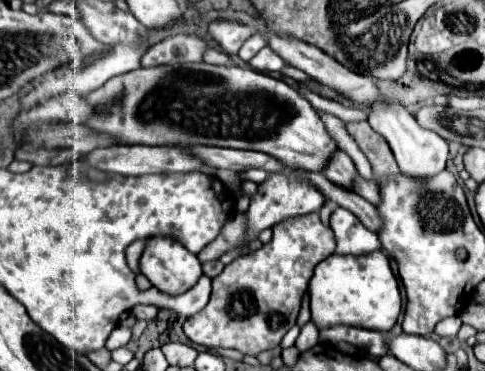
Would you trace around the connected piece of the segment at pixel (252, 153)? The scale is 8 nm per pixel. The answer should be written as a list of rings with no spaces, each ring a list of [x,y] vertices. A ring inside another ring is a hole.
[[[113,46],[105,54],[101,54],[93,64],[89,64],[85,68],[73,70],[73,68],[63,66],[63,68],[57,68],[53,72],[47,72],[45,78],[27,96],[21,98],[21,108],[23,110],[29,108],[29,106],[35,106],[35,104],[39,104],[39,102],[43,102],[43,100],[47,100],[55,94],[61,94],[61,92],[67,92],[67,90],[75,88],[77,94],[89,92],[85,98],[91,102],[93,114],[85,122],[89,128],[75,126],[75,124],[53,124],[51,128],[47,126],[43,130],[35,130],[35,134],[31,130],[31,144],[35,144],[35,146],[41,144],[41,148],[43,146],[45,148],[47,146],[51,146],[51,148],[73,148],[81,154],[89,154],[95,148],[103,148],[103,146],[109,146],[109,144],[121,144],[121,142],[125,142],[125,144],[147,144],[147,146],[165,146],[165,144],[189,146],[191,144],[189,152],[197,152],[197,156],[201,156],[201,160],[205,160],[205,164],[209,164],[213,168],[229,168],[233,172],[245,172],[245,170],[251,170],[251,168],[261,168],[265,172],[285,172],[285,174],[293,172],[291,168],[309,168],[309,172],[305,172],[305,170],[297,170],[297,172],[307,176],[317,186],[317,190],[321,190],[325,196],[329,196],[329,200],[333,200],[335,204],[351,210],[361,220],[361,224],[365,228],[369,228],[375,234],[381,232],[381,216],[377,216],[377,208],[373,204],[369,204],[365,198],[361,198],[359,194],[351,192],[353,190],[353,180],[357,178],[357,170],[355,170],[353,160],[343,150],[339,150],[337,156],[333,156],[335,150],[337,150],[337,142],[329,136],[327,128],[323,126],[323,122],[321,122],[319,114],[313,110],[313,106],[297,90],[293,90],[289,84],[285,84],[283,80],[271,78],[269,74],[255,72],[251,68],[211,66],[211,64],[205,64],[205,62],[139,68],[139,60],[141,60],[143,54],[145,52],[139,50],[139,48]],[[193,144],[223,146],[223,148],[205,148],[205,146],[193,146]],[[325,176],[329,176],[329,180],[333,180],[335,184],[345,184],[345,188],[349,188],[349,190],[331,184]]]

